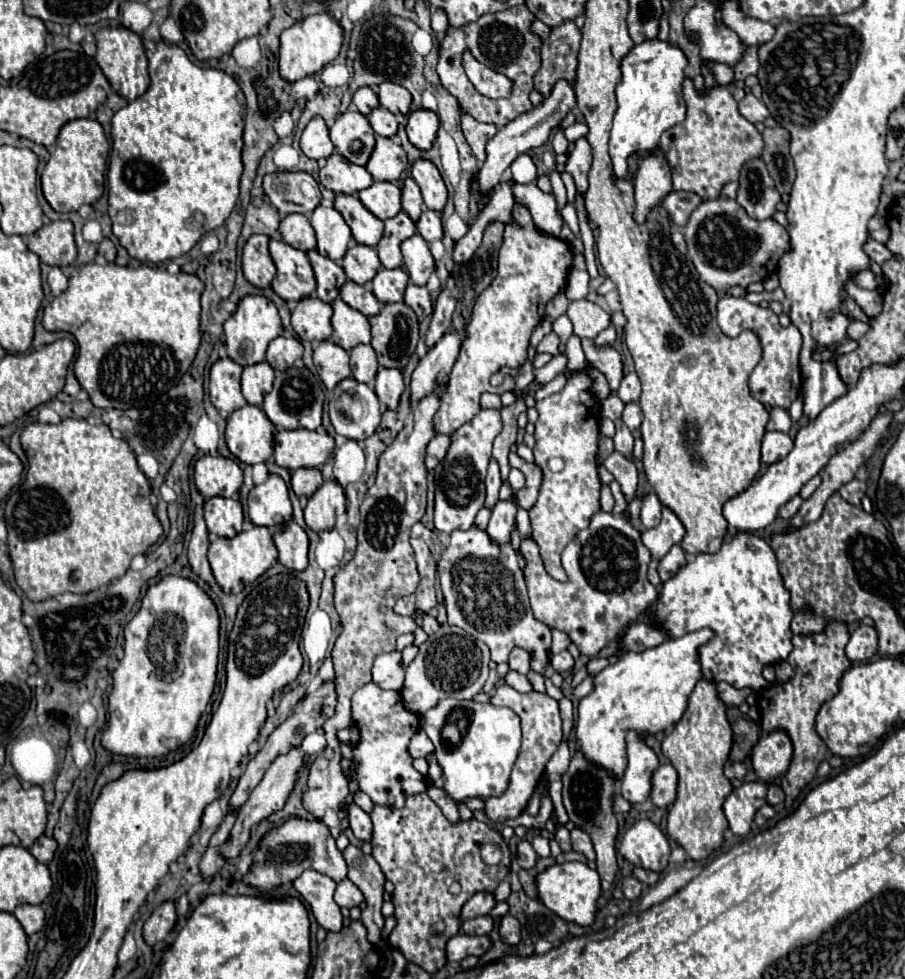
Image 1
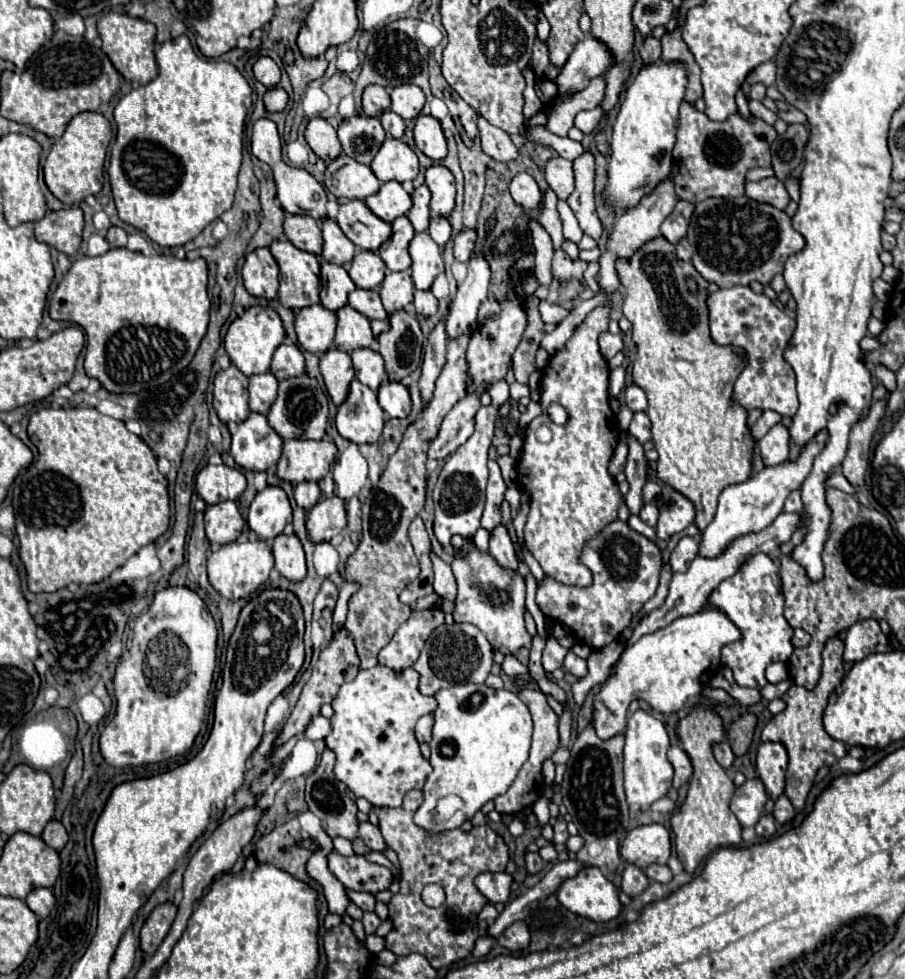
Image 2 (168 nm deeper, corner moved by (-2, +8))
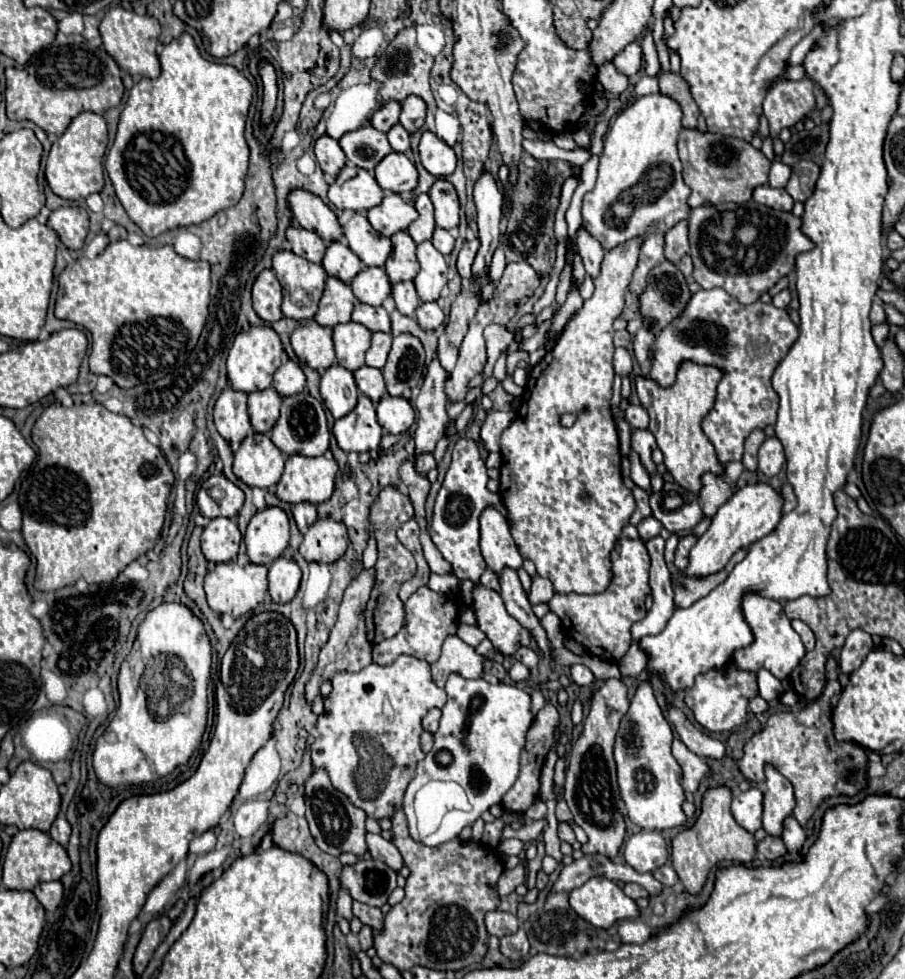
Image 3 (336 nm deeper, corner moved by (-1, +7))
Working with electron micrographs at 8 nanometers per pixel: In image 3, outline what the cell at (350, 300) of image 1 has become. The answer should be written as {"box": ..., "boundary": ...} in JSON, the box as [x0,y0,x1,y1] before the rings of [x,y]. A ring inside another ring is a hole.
{"box":[352,303,390,333],"boundary":[[[358,303],[358,305],[354,307],[352,321],[364,325],[364,327],[370,329],[372,333],[374,333],[374,331],[390,333],[390,317],[388,317],[388,313],[384,311],[384,307],[370,307],[370,305]]]}

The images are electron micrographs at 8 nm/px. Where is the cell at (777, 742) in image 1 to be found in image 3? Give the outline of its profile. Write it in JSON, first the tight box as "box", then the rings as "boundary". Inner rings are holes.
{"box":[764,765,796,837],"boundary":[[[766,765],[764,785],[764,831],[772,837],[780,837],[784,821],[796,807],[794,787],[772,765]]]}

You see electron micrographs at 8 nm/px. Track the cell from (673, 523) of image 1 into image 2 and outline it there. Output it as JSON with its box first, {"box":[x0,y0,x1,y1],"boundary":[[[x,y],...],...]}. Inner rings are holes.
{"box":[655,484,695,542],"boundary":[[[663,484],[663,492],[655,500],[655,506],[659,508],[659,522],[655,526],[659,540],[669,542],[673,534],[679,534],[689,524],[693,524],[695,518],[693,504],[667,484]]]}

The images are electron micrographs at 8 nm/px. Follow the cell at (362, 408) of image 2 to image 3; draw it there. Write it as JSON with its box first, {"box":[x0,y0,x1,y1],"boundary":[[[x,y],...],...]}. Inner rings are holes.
{"box":[332,397,382,453],"boundary":[[[358,397],[358,405],[352,413],[338,419],[332,427],[332,433],[342,451],[366,453],[380,445],[382,427],[378,425],[374,403],[368,397]]]}

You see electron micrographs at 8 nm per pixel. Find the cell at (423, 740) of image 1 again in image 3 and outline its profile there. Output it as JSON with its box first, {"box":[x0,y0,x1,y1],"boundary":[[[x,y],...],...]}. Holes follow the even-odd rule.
{"box":[422,709,442,733],"boundary":[[[432,709],[432,711],[428,711],[428,715],[426,715],[426,717],[424,717],[424,721],[422,721],[424,729],[426,729],[426,731],[430,731],[430,733],[434,733],[434,731],[438,729],[440,715],[442,715],[442,711],[440,711],[440,709]]]}

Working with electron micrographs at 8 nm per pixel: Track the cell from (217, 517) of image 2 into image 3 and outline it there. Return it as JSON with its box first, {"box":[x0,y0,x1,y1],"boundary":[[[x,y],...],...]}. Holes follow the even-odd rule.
{"box":[202,517,242,565],"boundary":[[[218,517],[210,521],[202,533],[202,553],[214,565],[234,561],[238,555],[240,539],[242,535],[238,525],[232,519]]]}

